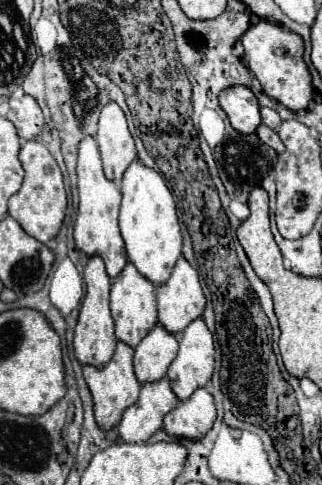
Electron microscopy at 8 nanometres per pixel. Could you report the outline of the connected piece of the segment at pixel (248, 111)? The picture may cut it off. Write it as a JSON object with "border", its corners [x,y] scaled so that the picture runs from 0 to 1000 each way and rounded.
{"border":[[[727,173],[683,190],[683,219],[708,235],[720,260],[752,276],[783,276],[814,256],[801,202],[752,173]]]}

